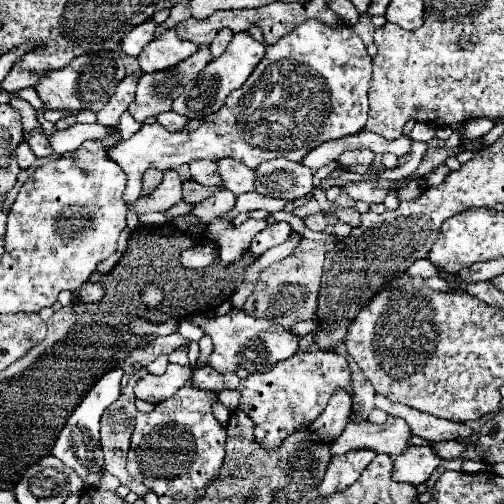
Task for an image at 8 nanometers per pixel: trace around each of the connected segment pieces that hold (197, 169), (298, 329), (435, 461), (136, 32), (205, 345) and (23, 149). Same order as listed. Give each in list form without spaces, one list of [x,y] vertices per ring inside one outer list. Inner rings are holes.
[[[191,160],[189,168],[191,168],[193,180],[197,180],[199,184],[205,184],[205,186],[217,186],[217,184],[221,184],[221,178],[219,178],[219,174],[217,174],[215,162]]]
[[[314,318],[293,324],[289,330],[291,330],[291,332],[293,332],[296,336],[303,337],[309,333],[312,333],[315,328],[317,328],[317,320]]]
[[[411,446],[403,456],[393,458],[393,480],[421,484],[443,462],[431,446]]]
[[[147,20],[143,24],[139,24],[139,28],[133,28],[131,32],[127,32],[127,36],[121,42],[121,50],[127,56],[139,56],[141,50],[153,40],[153,30],[155,30],[155,22]]]
[[[203,336],[201,340],[199,340],[199,348],[201,348],[201,352],[199,352],[199,362],[205,366],[207,364],[207,356],[213,352],[213,340],[211,340],[211,336]]]
[[[21,142],[19,148],[17,148],[17,162],[19,162],[19,166],[21,168],[31,168],[35,164],[35,158],[37,156],[31,152],[29,144],[27,142]]]

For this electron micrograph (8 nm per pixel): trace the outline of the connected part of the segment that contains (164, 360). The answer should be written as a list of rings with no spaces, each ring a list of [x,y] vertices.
[[[161,355],[157,360],[154,360],[149,365],[146,366],[146,369],[149,374],[153,375],[162,375],[167,368],[169,361],[166,355]]]

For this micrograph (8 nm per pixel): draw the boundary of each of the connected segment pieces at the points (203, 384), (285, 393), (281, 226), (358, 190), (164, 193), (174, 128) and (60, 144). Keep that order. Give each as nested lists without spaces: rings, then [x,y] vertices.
[[[201,366],[197,370],[193,370],[193,376],[191,376],[191,382],[197,386],[197,388],[205,388],[205,390],[213,390],[213,392],[221,392],[225,390],[225,378],[223,374],[219,374],[217,370],[213,370],[211,366]]]
[[[319,350],[301,352],[301,354],[291,356],[291,360],[279,362],[273,370],[269,370],[265,374],[249,374],[237,388],[241,392],[239,408],[243,412],[247,412],[249,418],[255,422],[255,440],[265,448],[277,448],[299,424],[315,420],[325,410],[327,400],[337,386],[347,388],[347,390],[351,388],[351,372],[349,372],[345,356],[341,356],[337,352],[319,352]]]
[[[277,222],[273,226],[267,226],[263,232],[259,232],[249,248],[249,254],[257,260],[263,252],[267,252],[271,246],[277,246],[285,242],[291,234],[291,224],[289,222]]]
[[[373,180],[373,182],[349,182],[341,186],[343,192],[347,192],[353,200],[363,200],[367,204],[371,202],[383,202],[387,190],[395,190],[397,182],[385,182],[385,180]]]
[[[167,170],[161,184],[147,196],[139,196],[135,202],[127,204],[127,210],[135,212],[137,216],[149,212],[167,212],[175,204],[181,202],[181,188],[183,182],[175,170]]]
[[[173,110],[159,114],[159,116],[157,116],[157,120],[159,120],[159,124],[161,124],[161,126],[165,126],[165,128],[167,128],[167,130],[171,130],[171,132],[179,132],[179,130],[183,130],[183,128],[187,126],[187,122],[189,122],[189,118],[187,118],[187,116],[181,116],[181,114],[173,112]]]
[[[75,124],[67,130],[57,130],[57,134],[49,136],[49,142],[57,154],[65,154],[77,150],[85,140],[105,140],[111,134],[113,128],[101,124]]]

